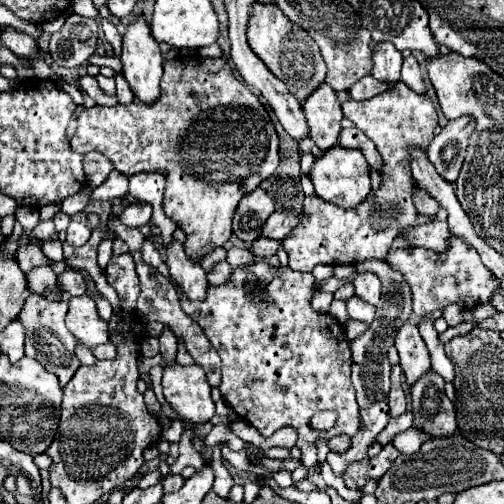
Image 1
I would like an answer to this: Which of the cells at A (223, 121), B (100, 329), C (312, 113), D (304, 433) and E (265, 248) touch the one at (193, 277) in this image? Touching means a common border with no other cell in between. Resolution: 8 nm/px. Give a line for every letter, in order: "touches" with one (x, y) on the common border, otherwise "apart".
A: touches (188, 257)
B: apart
C: apart
D: touches (199, 300)
E: apart

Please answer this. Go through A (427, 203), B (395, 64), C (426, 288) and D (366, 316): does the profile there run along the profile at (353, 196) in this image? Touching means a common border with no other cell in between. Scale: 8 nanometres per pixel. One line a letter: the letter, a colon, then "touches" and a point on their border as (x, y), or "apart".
A: apart
B: apart
C: apart
D: apart

